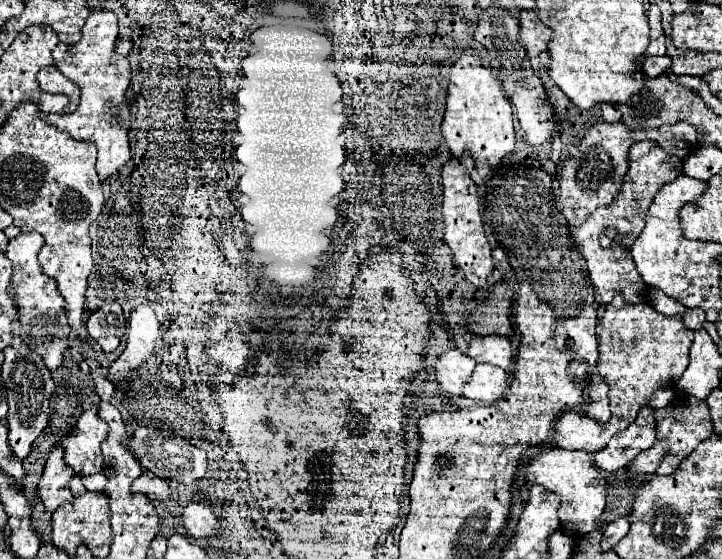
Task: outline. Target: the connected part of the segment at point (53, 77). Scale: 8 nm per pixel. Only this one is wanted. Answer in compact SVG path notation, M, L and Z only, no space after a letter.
M54 66L42 68L38 72L38 82L40 82L44 92L65 94L70 98L70 102L64 111L66 114L73 113L77 109L80 100L80 89L72 80L62 76L62 72L58 72L58 68L54 68Z

